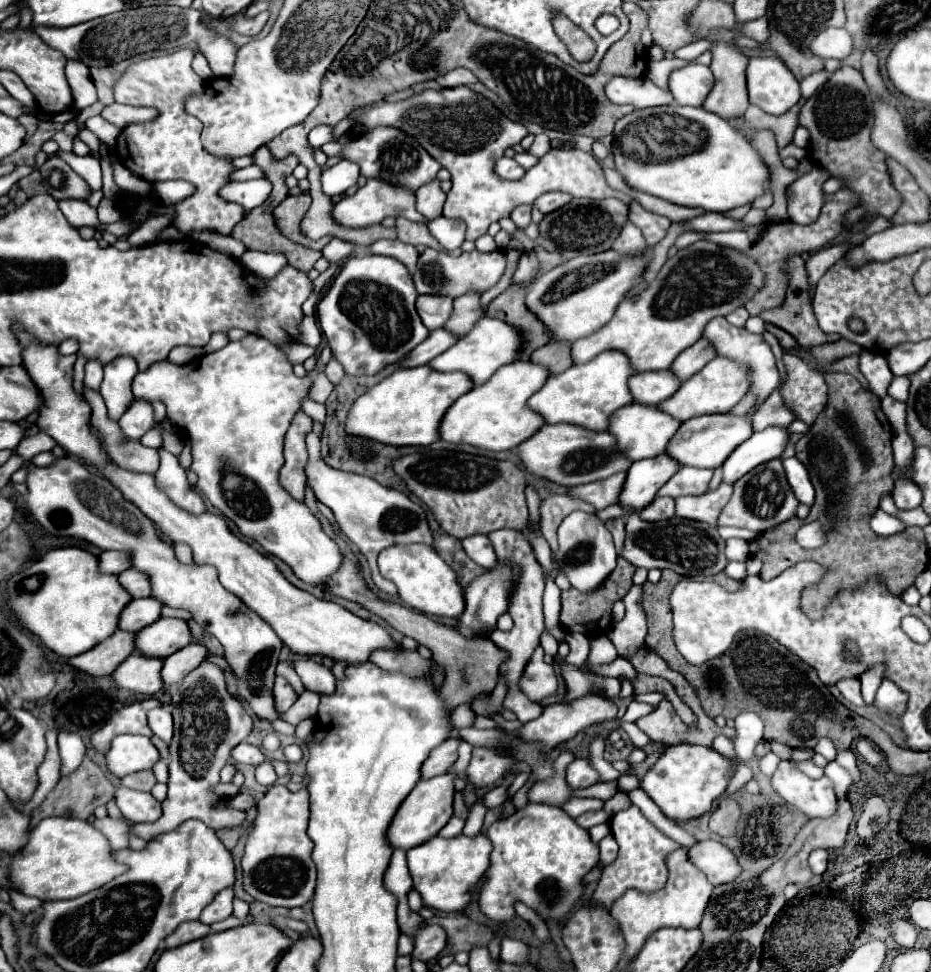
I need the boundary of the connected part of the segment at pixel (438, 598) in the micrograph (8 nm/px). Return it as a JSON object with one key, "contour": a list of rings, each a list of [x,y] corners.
{"contour":[[[408,544],[408,546],[390,546],[378,558],[380,574],[392,580],[398,586],[398,596],[410,608],[424,612],[428,616],[440,618],[458,618],[464,610],[464,588],[460,586],[456,572],[438,558],[432,546],[426,544]]]}

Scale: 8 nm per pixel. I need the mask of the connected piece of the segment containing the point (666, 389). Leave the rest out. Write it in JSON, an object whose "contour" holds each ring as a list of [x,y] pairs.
{"contour":[[[670,370],[658,372],[642,372],[634,374],[628,380],[628,388],[634,404],[654,406],[666,398],[670,398],[680,386],[680,380]]]}

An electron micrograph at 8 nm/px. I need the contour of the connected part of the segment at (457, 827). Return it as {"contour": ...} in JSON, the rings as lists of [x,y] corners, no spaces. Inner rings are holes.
{"contour":[[[452,816],[452,818],[448,820],[448,824],[440,830],[440,836],[442,836],[442,838],[454,838],[454,836],[462,834],[462,828],[464,828],[464,820],[458,818],[458,816]]]}

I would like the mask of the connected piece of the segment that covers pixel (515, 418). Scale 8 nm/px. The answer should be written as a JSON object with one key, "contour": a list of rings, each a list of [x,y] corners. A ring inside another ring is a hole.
{"contour":[[[512,362],[498,368],[492,378],[476,386],[474,390],[462,394],[444,414],[440,422],[440,438],[452,444],[468,444],[474,448],[484,448],[492,452],[518,448],[526,438],[530,438],[544,420],[526,406],[526,400],[538,392],[548,380],[548,370],[532,362]]]}

